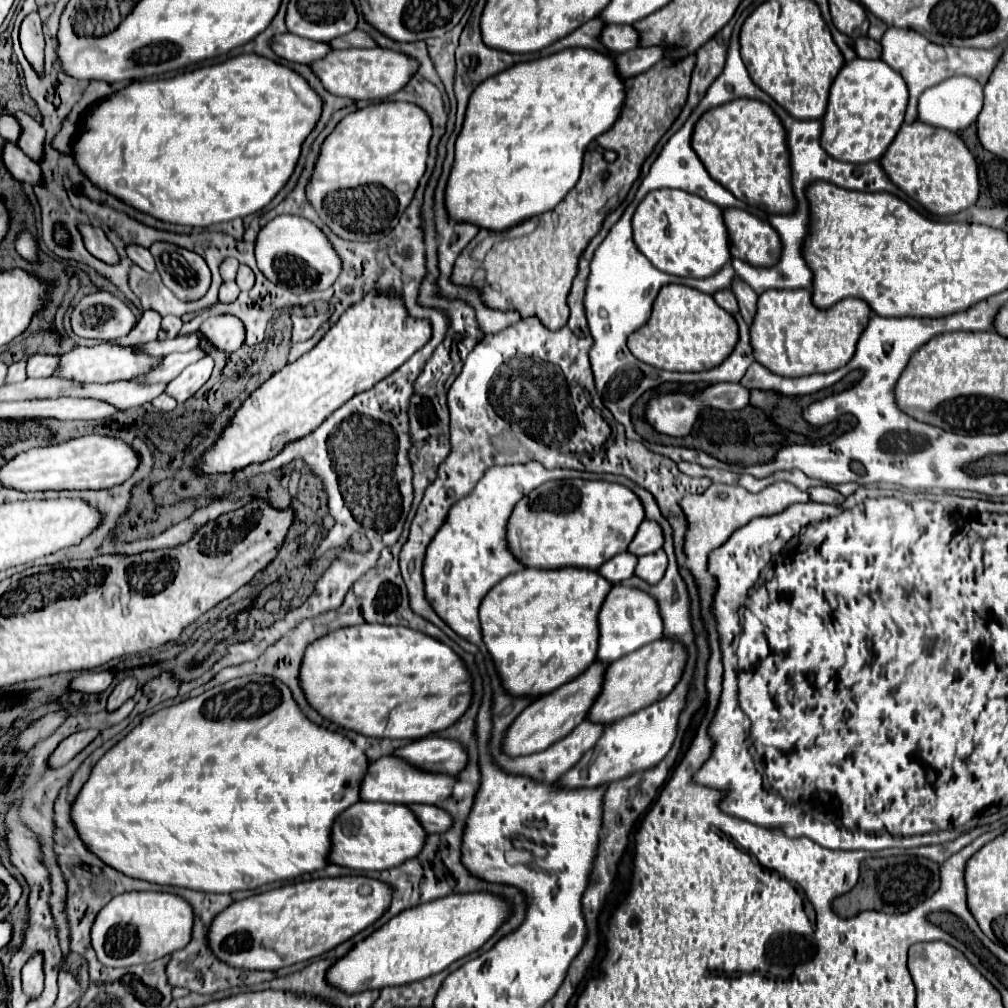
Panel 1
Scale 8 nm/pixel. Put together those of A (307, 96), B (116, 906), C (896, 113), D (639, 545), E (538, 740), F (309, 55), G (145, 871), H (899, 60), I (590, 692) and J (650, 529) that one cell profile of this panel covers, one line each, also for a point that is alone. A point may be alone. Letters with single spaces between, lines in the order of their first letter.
A
B
C
D J
E I
F
G
H

